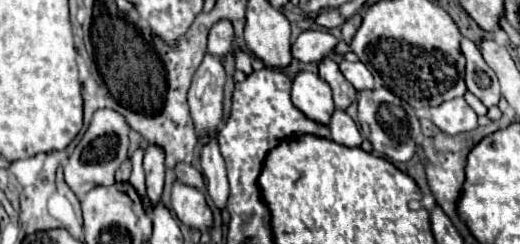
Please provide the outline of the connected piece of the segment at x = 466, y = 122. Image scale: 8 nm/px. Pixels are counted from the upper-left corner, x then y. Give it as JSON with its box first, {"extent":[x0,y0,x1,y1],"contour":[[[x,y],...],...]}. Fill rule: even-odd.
{"extent":[431,98,477,134],"contour":[[[453,98],[449,102],[443,102],[441,106],[431,108],[431,122],[443,130],[445,134],[461,134],[475,130],[477,114],[475,110],[465,102],[465,98]]]}

